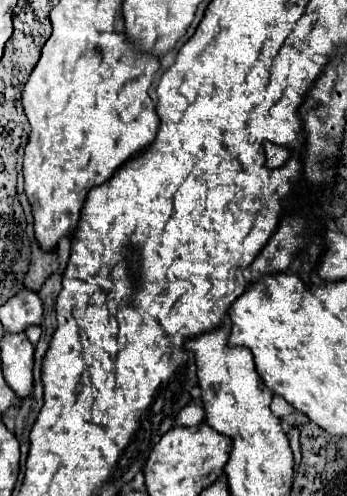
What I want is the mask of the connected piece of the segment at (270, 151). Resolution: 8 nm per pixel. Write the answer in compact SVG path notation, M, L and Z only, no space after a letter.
M267 143L265 145L265 157L267 157L267 167L271 167L271 169L283 167L291 159L291 149L287 149L283 145Z

